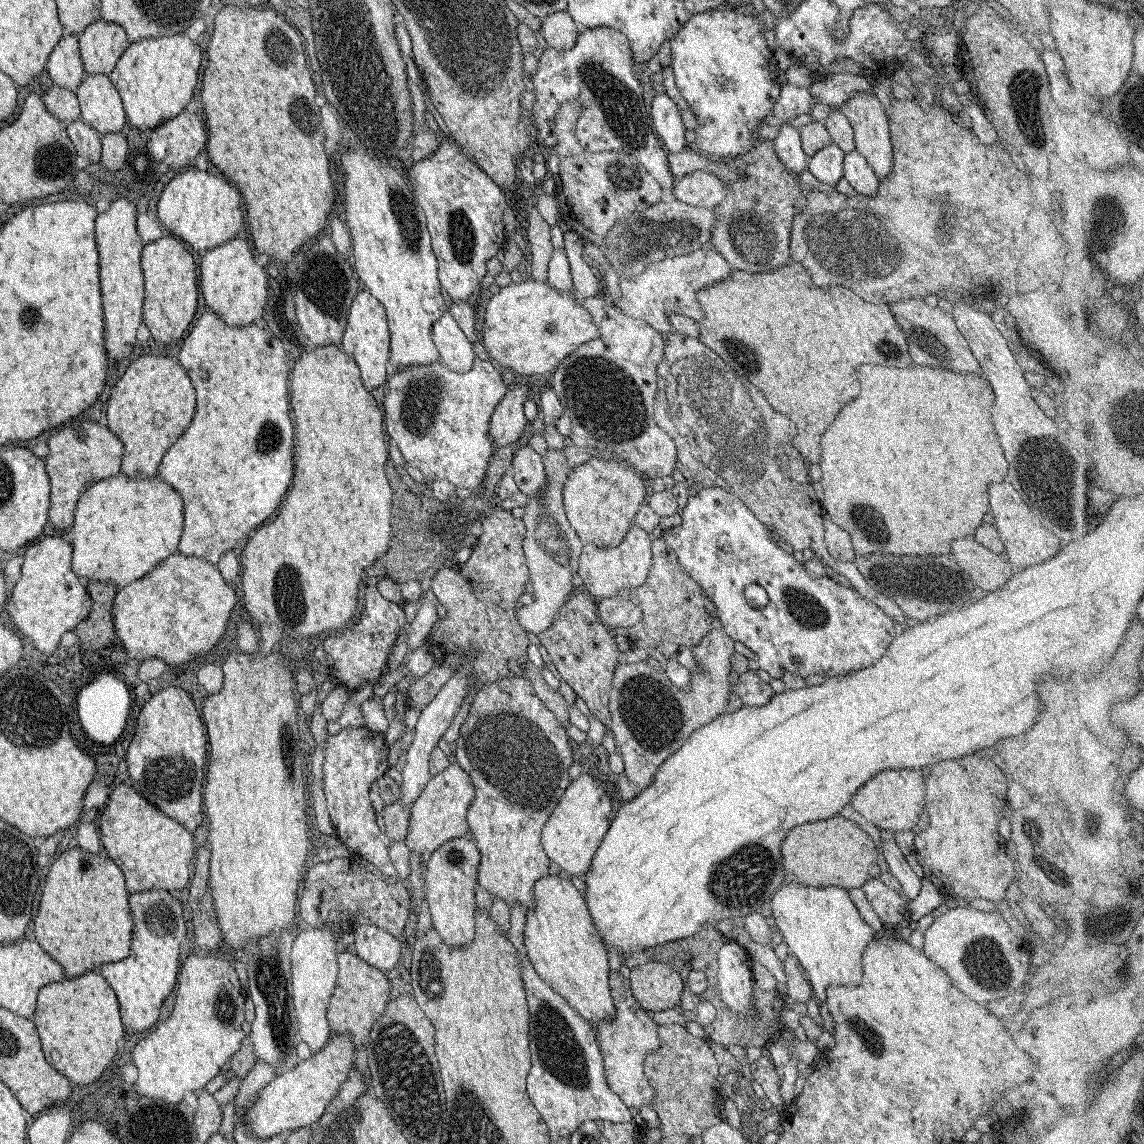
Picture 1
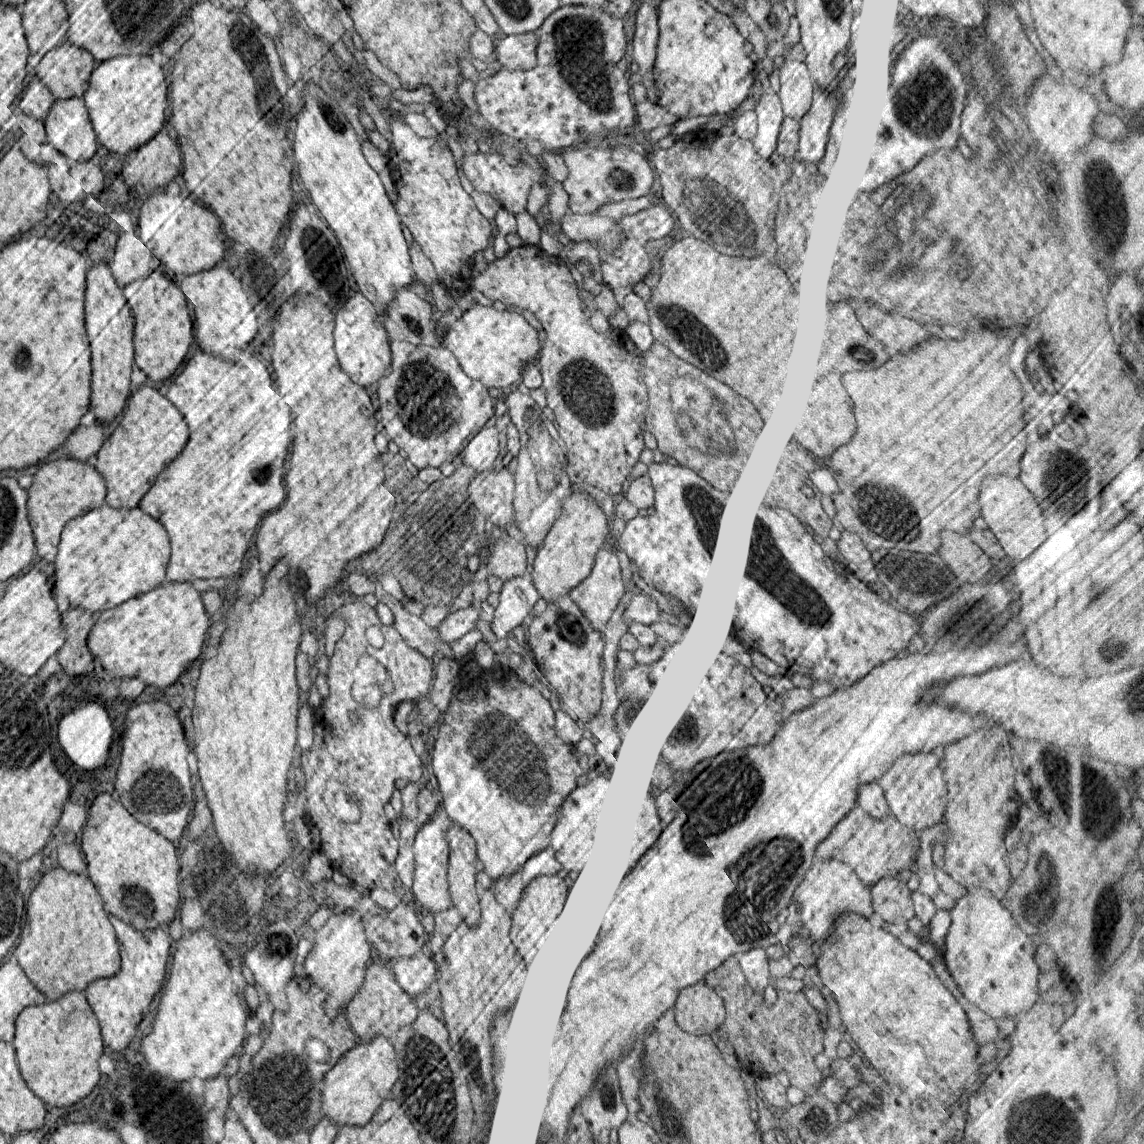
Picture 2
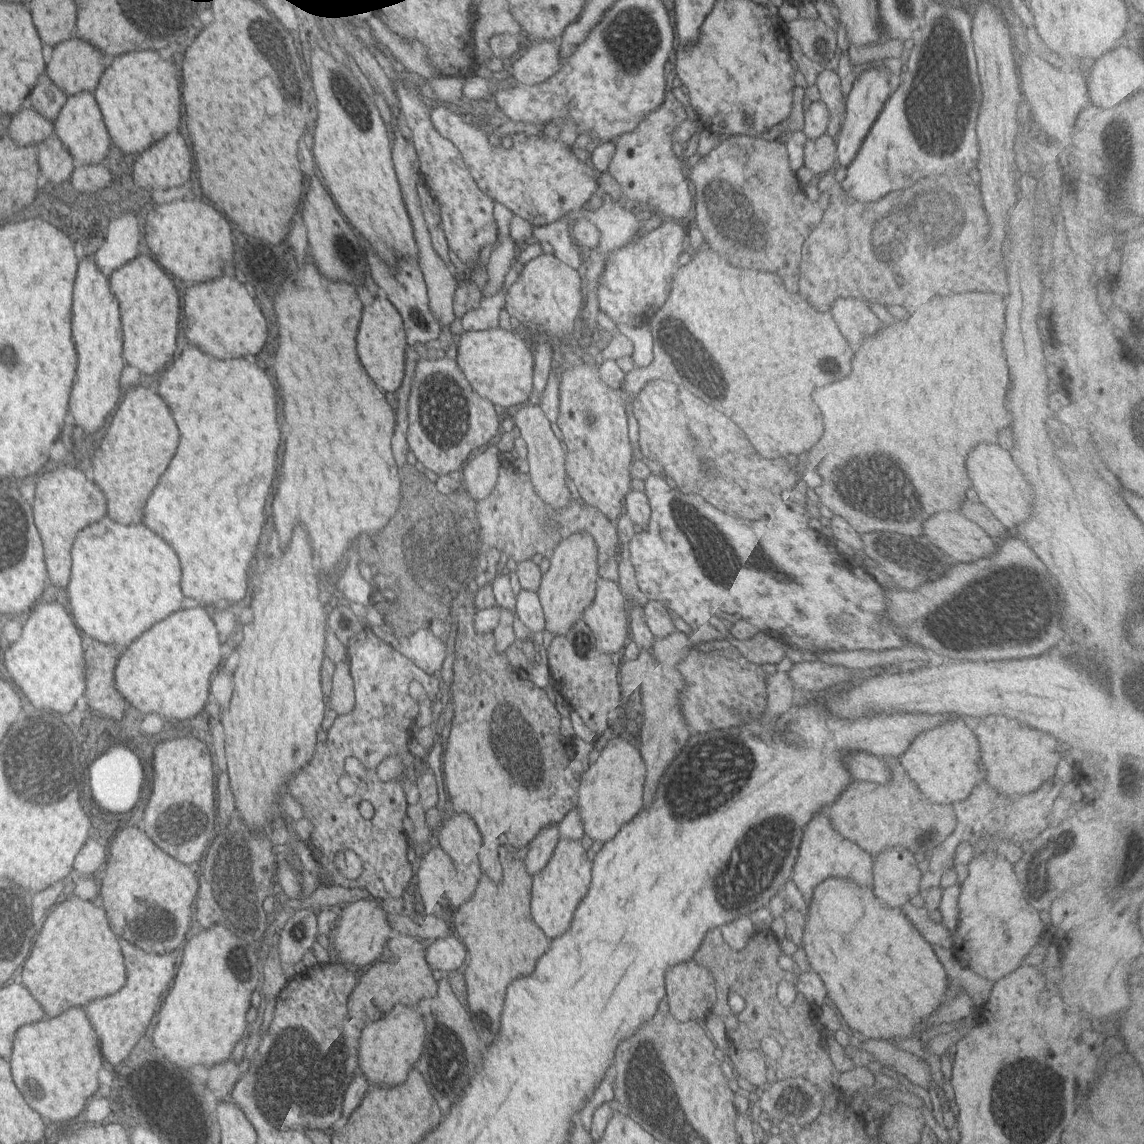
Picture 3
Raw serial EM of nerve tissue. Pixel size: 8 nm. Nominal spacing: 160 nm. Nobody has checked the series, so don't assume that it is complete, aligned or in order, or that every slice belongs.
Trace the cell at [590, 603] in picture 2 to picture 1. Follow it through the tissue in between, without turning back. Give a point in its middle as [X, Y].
[605, 573]

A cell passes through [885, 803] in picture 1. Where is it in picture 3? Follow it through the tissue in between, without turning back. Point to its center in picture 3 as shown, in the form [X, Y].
[944, 761]

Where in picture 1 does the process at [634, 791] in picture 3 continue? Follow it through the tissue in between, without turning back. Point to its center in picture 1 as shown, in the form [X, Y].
[571, 837]

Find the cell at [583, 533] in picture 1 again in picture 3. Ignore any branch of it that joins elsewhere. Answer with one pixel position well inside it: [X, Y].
[569, 587]

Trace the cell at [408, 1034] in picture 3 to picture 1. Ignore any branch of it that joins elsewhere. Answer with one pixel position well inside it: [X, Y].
[298, 1097]

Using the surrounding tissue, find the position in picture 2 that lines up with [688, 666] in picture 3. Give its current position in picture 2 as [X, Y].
[705, 696]

